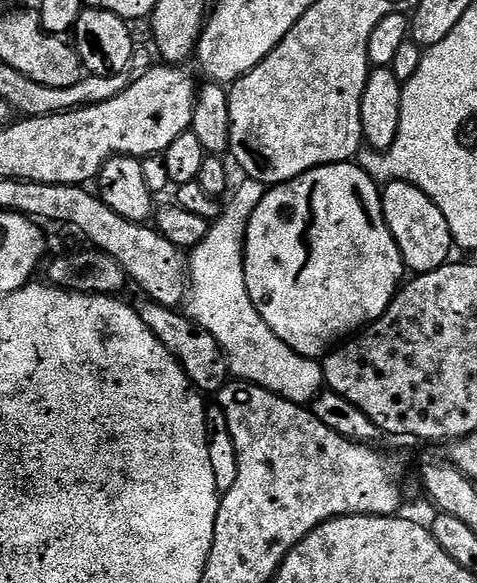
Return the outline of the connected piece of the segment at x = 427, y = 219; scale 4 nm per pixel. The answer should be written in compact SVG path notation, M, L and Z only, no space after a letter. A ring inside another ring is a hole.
M404 181L386 182L382 186L381 196L385 223L401 251L404 266L412 274L418 275L448 264L450 257L447 256L450 255L451 249L453 250L453 242L449 223L445 223L445 215L441 215L437 203L433 203L433 199L425 195L425 191Z

